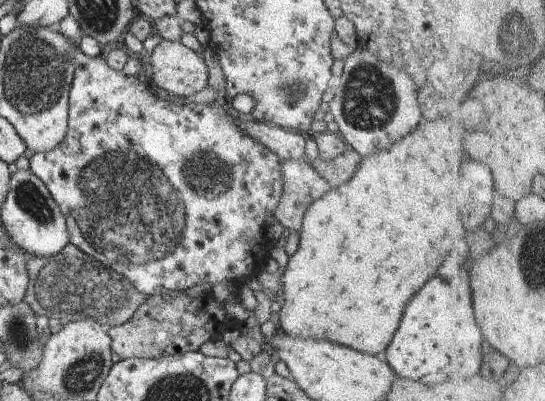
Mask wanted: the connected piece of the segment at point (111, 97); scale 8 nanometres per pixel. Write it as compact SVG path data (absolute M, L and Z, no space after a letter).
M77 46L75 74L69 93L69 124L66 137L52 151L36 153L30 158L30 170L48 188L58 209L63 213L69 230L69 240L81 252L99 261L100 265L114 270L124 276L129 284L144 295L160 295L171 291L181 292L186 289L208 282L216 285L219 282L240 280L250 276L252 272L250 260L254 244L260 244L262 227L268 217L275 215L283 192L280 159L262 143L254 141L249 135L243 134L234 122L234 118L217 104L180 105L157 98L145 88L138 76L127 76L121 71L114 71L100 55L94 58L86 56Z

